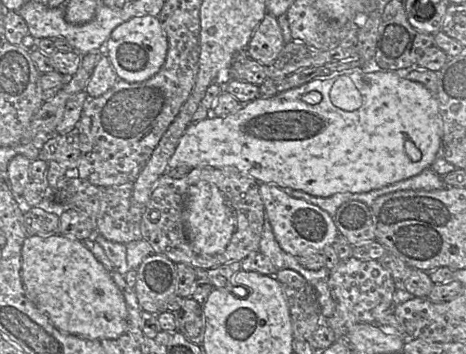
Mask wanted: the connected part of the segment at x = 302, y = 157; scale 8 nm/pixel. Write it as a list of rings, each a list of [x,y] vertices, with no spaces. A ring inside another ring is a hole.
[[[354,68],[339,71],[332,78],[312,80],[270,98],[256,98],[227,116],[210,115],[199,122],[190,123],[168,160],[168,168],[180,164],[191,168],[236,167],[259,183],[301,190],[316,197],[366,193],[416,176],[430,168],[439,155],[442,134],[443,121],[437,98],[423,84],[402,78],[394,71],[366,73],[361,68]],[[343,75],[353,81],[362,96],[362,105],[353,111],[337,108],[330,100],[333,84]],[[312,91],[322,95],[318,104],[311,105],[303,101],[303,96]]]

